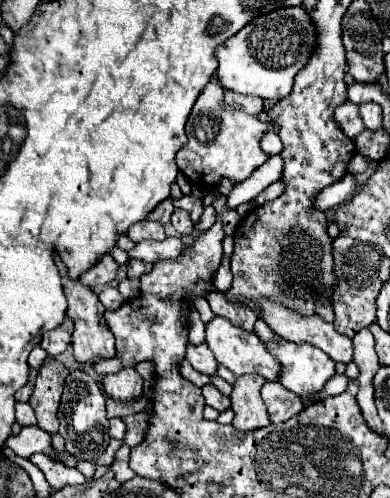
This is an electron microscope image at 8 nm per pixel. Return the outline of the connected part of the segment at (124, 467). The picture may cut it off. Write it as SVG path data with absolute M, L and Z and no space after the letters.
M122 444L120 450L118 450L116 456L114 456L112 466L110 466L118 482L126 482L126 480L132 480L132 478L136 476L136 474L130 470L128 460L130 460L130 446L128 446L128 444Z

